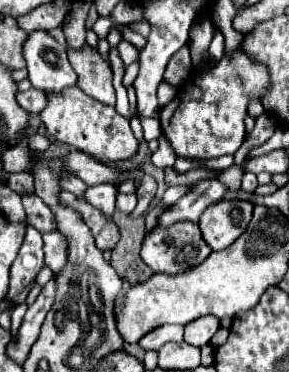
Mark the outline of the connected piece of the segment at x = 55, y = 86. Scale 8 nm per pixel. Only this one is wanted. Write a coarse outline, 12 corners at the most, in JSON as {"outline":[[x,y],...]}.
{"outline":[[36,30],[24,44],[32,88],[76,86],[66,48]]}

